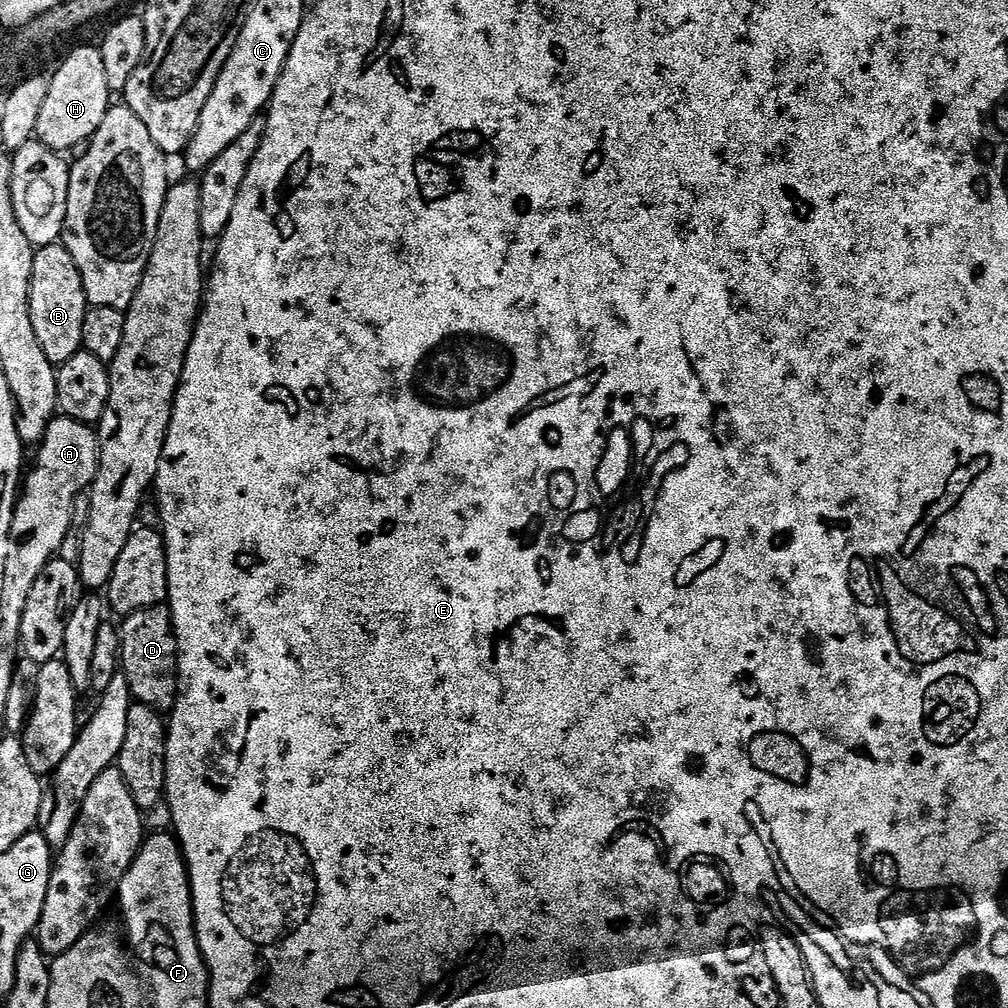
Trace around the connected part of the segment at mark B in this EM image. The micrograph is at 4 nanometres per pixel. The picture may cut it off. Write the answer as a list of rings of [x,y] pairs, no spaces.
[[[60,242],[41,247],[35,253],[30,269],[32,269],[30,305],[34,330],[49,362],[59,366],[70,362],[70,358],[77,356],[84,348],[84,324],[90,311],[84,279],[76,259]]]

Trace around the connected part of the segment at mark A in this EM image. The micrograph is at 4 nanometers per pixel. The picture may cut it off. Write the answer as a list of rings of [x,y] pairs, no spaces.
[[[58,416],[51,421],[38,450],[40,451],[38,464],[32,472],[30,470],[27,473],[21,495],[17,499],[12,534],[13,539],[18,541],[19,544],[14,554],[17,559],[19,557],[30,558],[36,570],[49,563],[55,557],[53,555],[71,535],[71,531],[66,529],[66,526],[72,526],[68,522],[68,508],[70,508],[72,496],[76,496],[74,490],[78,490],[86,480],[91,484],[96,481],[96,475],[92,473],[92,470],[98,470],[98,467],[94,464],[94,454],[92,454],[96,442],[92,442],[92,437],[97,434],[97,431],[92,428],[86,432],[86,427],[87,424],[78,423],[72,417]]]

